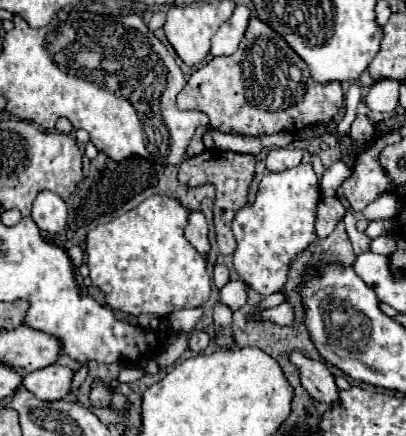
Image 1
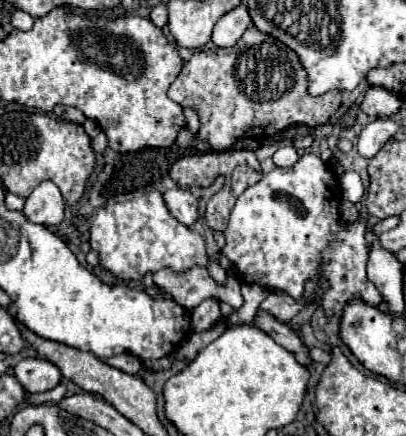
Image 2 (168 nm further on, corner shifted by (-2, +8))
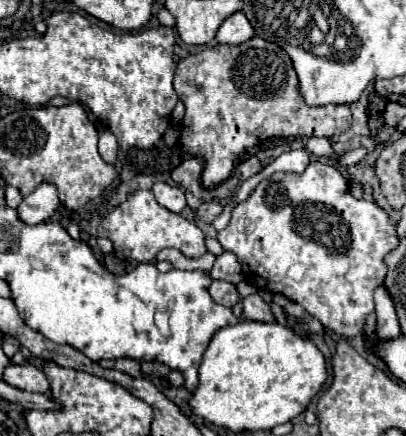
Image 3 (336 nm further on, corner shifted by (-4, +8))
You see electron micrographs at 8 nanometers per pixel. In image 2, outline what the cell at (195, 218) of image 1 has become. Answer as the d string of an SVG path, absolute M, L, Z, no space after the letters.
M182 188L166 190L164 192L164 202L166 202L170 214L178 222L182 222L186 226L192 226L196 222L196 218L198 218L198 202L188 190L182 190Z

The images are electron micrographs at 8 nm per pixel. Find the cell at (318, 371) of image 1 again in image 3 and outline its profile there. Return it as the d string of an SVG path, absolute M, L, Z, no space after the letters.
M252 294L252 296L246 296L242 300L242 306L244 306L244 318L248 320L256 320L256 322L276 322L272 310L268 304L262 302L262 298L258 294Z

